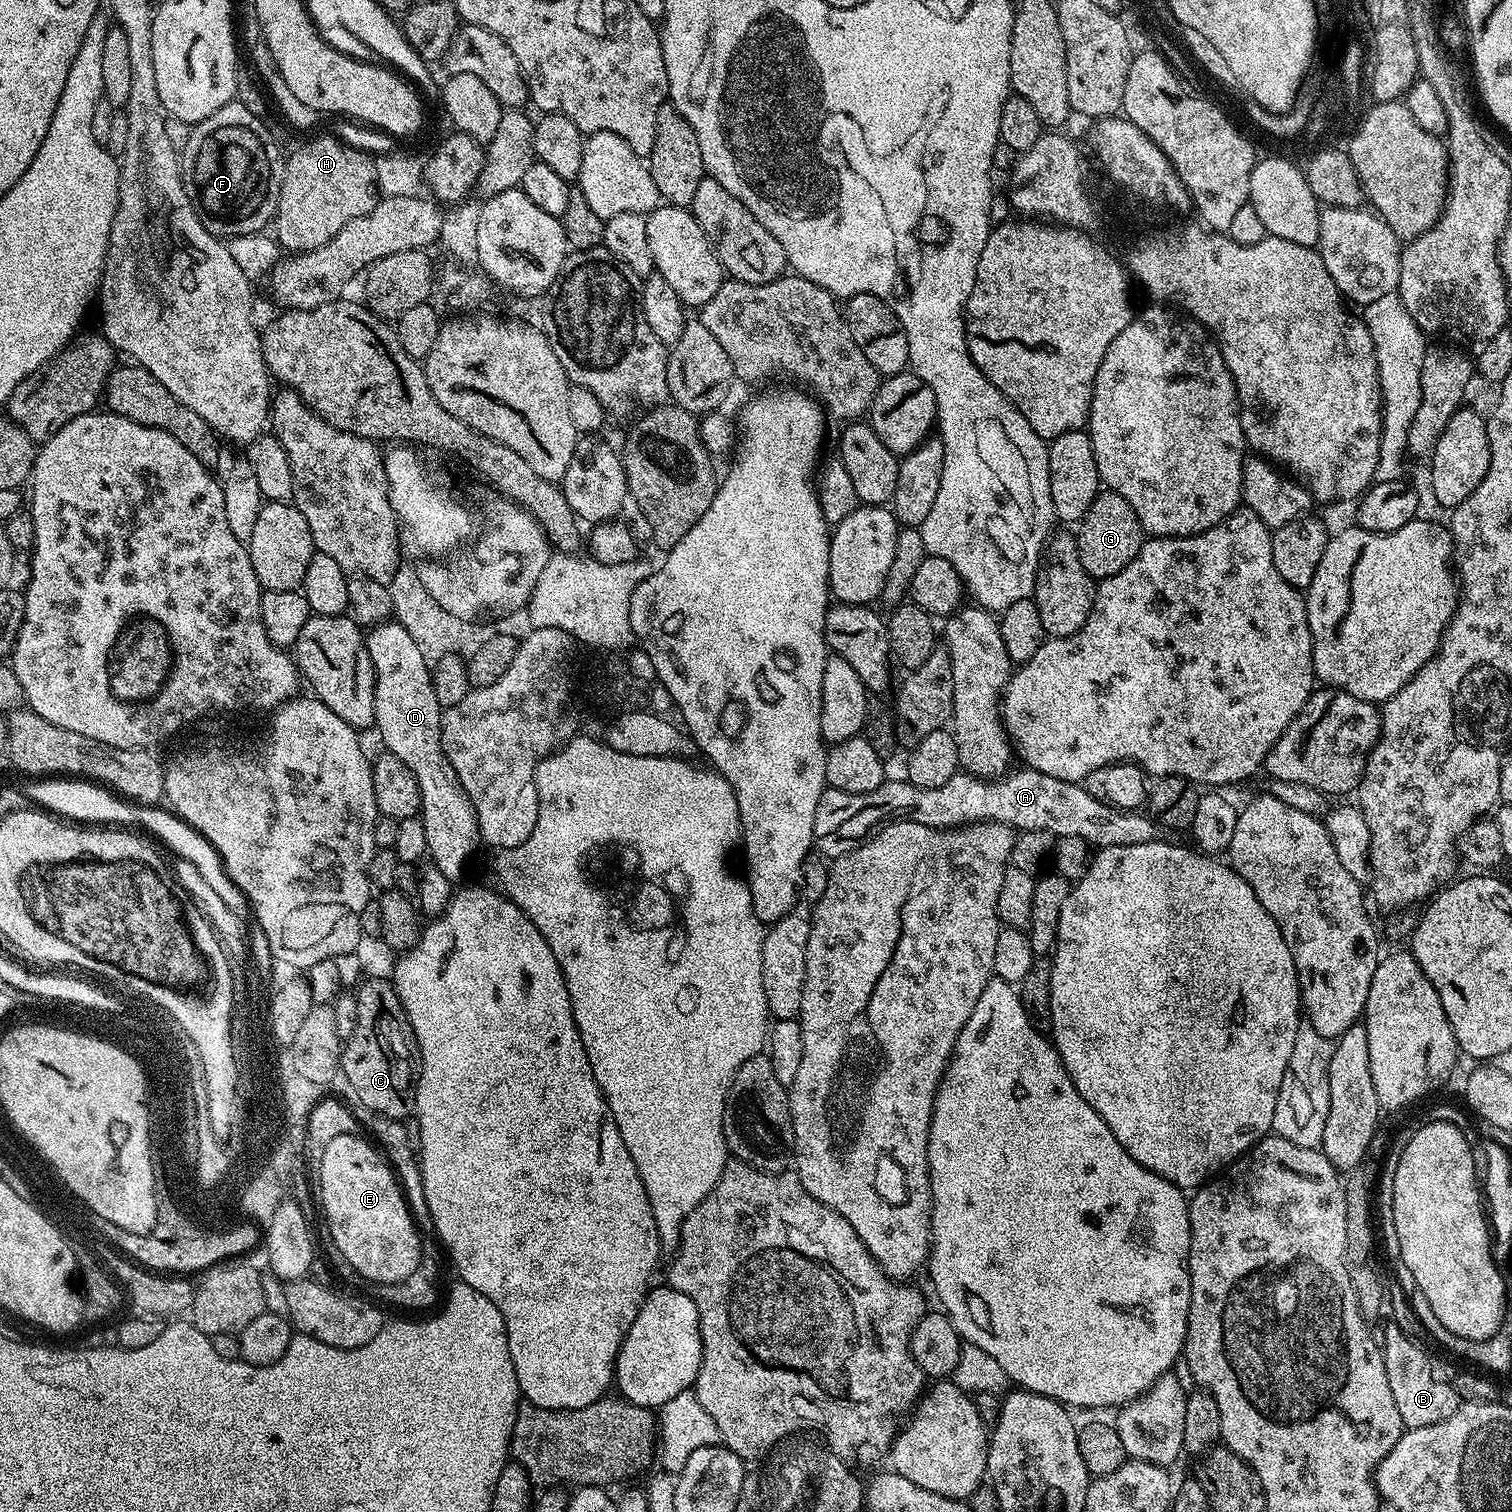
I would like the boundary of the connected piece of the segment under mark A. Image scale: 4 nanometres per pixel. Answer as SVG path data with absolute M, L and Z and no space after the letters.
M1024 766L1021 767L1021 772L1015 772L1015 770L1009 771L1003 778L984 779L979 776L973 776L963 770L956 773L954 778L949 778L942 786L934 786L933 788L919 788L913 784L909 784L907 779L900 778L900 780L892 780L892 778L885 779L884 783L878 786L877 789L870 790L868 793L847 793L846 790L840 790L831 787L825 787L822 798L818 802L818 810L814 814L814 834L812 839L814 841L815 851L820 855L829 858L835 858L837 856L844 855L845 852L853 851L857 846L864 843L869 839L881 826L893 821L893 820L913 820L919 824L925 824L931 828L958 828L961 824L978 824L982 820L993 820L999 824L1006 824L1013 830L1019 830L1020 832L1026 831L1048 831L1056 838L1062 836L1077 836L1082 838L1089 846L1095 846L1097 849L1113 848L1114 846L1138 846L1139 844L1150 844L1157 839L1156 832L1158 833L1158 825L1151 816L1145 814L1140 810L1121 810L1118 808L1111 808L1106 806L1102 802L1098 802L1098 798L1094 798L1089 794L1086 789L1079 783L1071 780L1063 780L1062 778L1050 778L1050 774L1045 772L1039 772L1033 768Z

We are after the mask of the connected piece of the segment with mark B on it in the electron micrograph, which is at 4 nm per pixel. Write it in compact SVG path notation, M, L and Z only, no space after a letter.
M1393 1322L1386 1324L1384 1340L1382 1336L1386 1382L1390 1382L1390 1394L1394 1394L1394 1406L1398 1406L1405 1429L1430 1426L1450 1418L1462 1403L1451 1379L1436 1372L1432 1356L1420 1345L1422 1343L1402 1334L1402 1330Z

